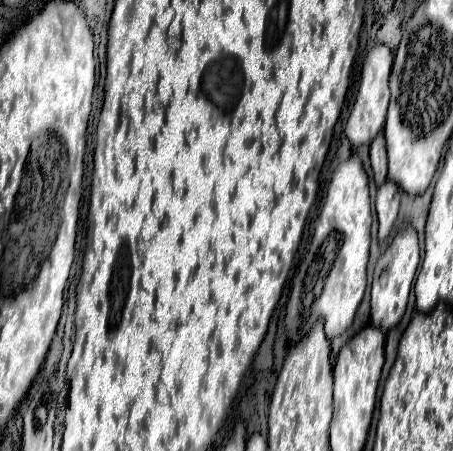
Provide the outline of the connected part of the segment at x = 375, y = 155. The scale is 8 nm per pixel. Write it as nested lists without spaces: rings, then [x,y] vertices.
[[[379,133],[369,149],[369,159],[371,159],[371,167],[373,167],[373,179],[375,185],[385,183],[387,179],[387,155],[385,155],[385,139],[383,133]]]

